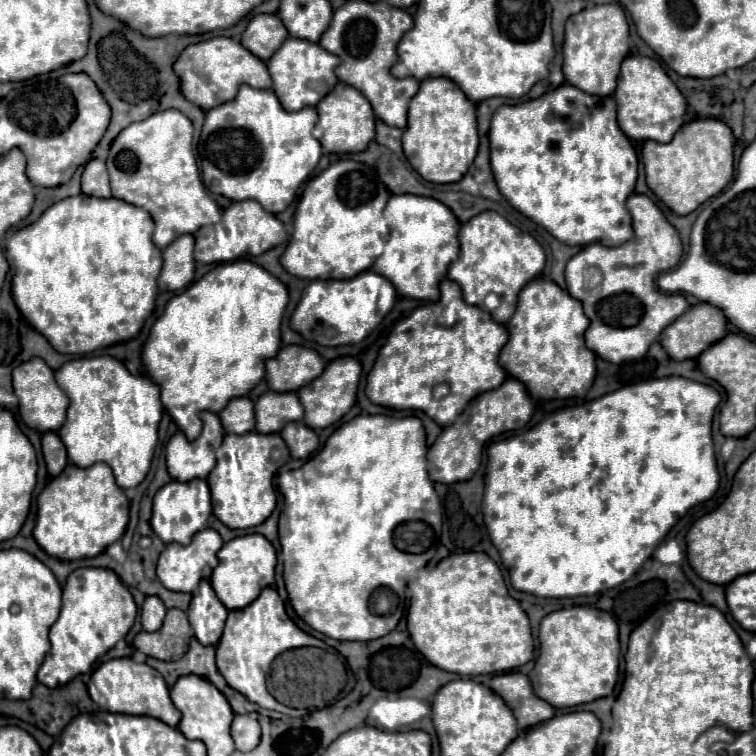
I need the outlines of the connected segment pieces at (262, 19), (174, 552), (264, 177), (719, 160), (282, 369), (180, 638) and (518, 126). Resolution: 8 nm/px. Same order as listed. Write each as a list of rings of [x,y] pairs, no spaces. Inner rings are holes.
[[[277,14],[255,16],[241,36],[241,44],[261,60],[269,60],[289,34]]]
[[[205,528],[205,530],[197,532],[197,536],[187,546],[167,544],[165,550],[159,556],[159,562],[157,562],[157,576],[159,576],[161,584],[167,590],[173,590],[173,592],[195,592],[199,582],[203,580],[203,568],[211,566],[211,564],[217,564],[215,554],[219,552],[221,546],[223,546],[221,536],[211,528]]]
[[[241,86],[235,100],[205,114],[199,142],[205,188],[229,200],[257,200],[273,214],[283,212],[321,158],[321,144],[311,134],[315,124],[315,108],[285,112],[273,90]]]
[[[699,118],[681,126],[669,144],[647,140],[641,156],[647,186],[677,216],[693,212],[705,200],[719,194],[733,178],[733,134],[725,122],[713,118]]]
[[[283,346],[273,360],[265,362],[267,384],[273,392],[297,392],[305,384],[311,384],[321,376],[325,360],[303,346]]]
[[[171,608],[165,616],[161,630],[157,632],[139,632],[133,640],[135,648],[151,658],[159,658],[165,662],[181,660],[187,652],[193,630],[187,622],[187,614],[183,610]]]
[[[563,84],[537,100],[501,106],[491,118],[489,144],[499,192],[515,210],[543,226],[559,242],[621,246],[633,238],[625,200],[635,190],[637,154],[617,126],[615,100],[589,96]],[[571,122],[579,122],[579,128],[571,130]]]

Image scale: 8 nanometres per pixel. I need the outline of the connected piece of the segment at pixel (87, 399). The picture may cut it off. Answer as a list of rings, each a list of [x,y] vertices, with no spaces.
[[[89,356],[89,358],[69,360],[55,372],[55,380],[71,400],[67,410],[67,420],[57,432],[61,436],[61,442],[67,448],[69,462],[81,468],[87,468],[89,464],[95,462],[105,462],[111,466],[119,488],[123,490],[135,488],[147,476],[153,450],[157,444],[157,426],[163,412],[157,384],[153,384],[145,376],[129,374],[127,368],[111,356]]]

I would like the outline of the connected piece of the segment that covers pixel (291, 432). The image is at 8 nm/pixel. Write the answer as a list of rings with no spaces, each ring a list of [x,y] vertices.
[[[303,422],[287,424],[279,434],[285,440],[287,448],[291,450],[293,458],[307,460],[317,452],[317,446],[319,446],[317,434],[309,426],[305,426]]]

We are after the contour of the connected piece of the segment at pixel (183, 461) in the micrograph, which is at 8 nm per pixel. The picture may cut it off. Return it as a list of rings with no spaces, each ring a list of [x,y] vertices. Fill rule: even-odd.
[[[201,412],[203,432],[197,440],[185,440],[185,434],[177,432],[167,444],[167,468],[173,480],[189,482],[193,478],[207,478],[215,464],[215,450],[223,440],[223,426],[217,414]]]

